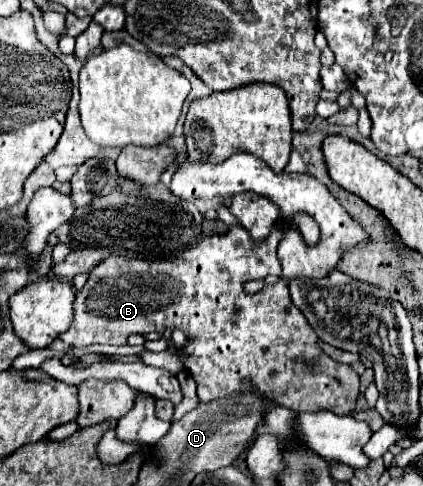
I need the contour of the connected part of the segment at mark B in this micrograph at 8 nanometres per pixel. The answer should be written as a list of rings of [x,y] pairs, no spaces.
[[[284,218],[276,220],[268,240],[252,244],[252,240],[248,240],[248,232],[234,224],[226,234],[206,236],[174,260],[104,258],[92,268],[86,286],[76,294],[74,320],[70,328],[60,334],[60,340],[72,348],[84,348],[92,344],[124,346],[130,334],[163,332],[166,328],[183,330],[188,332],[188,342],[179,354],[185,370],[196,380],[200,402],[234,396],[236,392],[242,392],[242,380],[250,380],[254,392],[260,392],[260,396],[276,400],[278,404],[286,404],[288,408],[296,408],[298,412],[330,410],[338,416],[350,414],[356,408],[360,394],[360,376],[348,364],[334,362],[324,352],[320,368],[320,348],[316,344],[318,336],[312,332],[308,320],[304,320],[304,314],[292,303],[288,283],[279,279],[274,284],[266,284],[256,294],[244,292],[244,284],[248,280],[266,278],[268,274],[280,276],[276,248],[286,226],[288,222]]]

